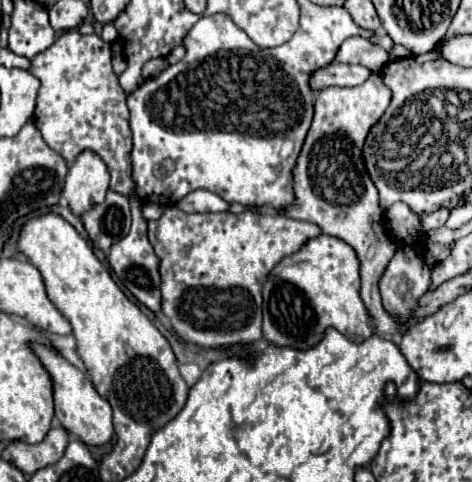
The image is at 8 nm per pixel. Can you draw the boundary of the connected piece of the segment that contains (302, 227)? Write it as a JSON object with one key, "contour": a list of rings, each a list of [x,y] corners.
{"contour":[[[165,207],[163,215],[157,221],[147,221],[147,237],[149,243],[155,249],[155,255],[159,257],[159,275],[161,275],[161,313],[171,321],[171,329],[175,331],[177,339],[189,345],[195,345],[197,349],[203,351],[223,351],[233,345],[247,345],[247,343],[257,343],[261,341],[261,287],[269,275],[269,271],[285,257],[297,251],[307,239],[313,239],[321,233],[321,229],[315,223],[309,221],[295,221],[295,219],[285,219],[285,215],[277,213],[255,213],[255,211],[245,211],[245,213],[185,213],[179,207]]]}

